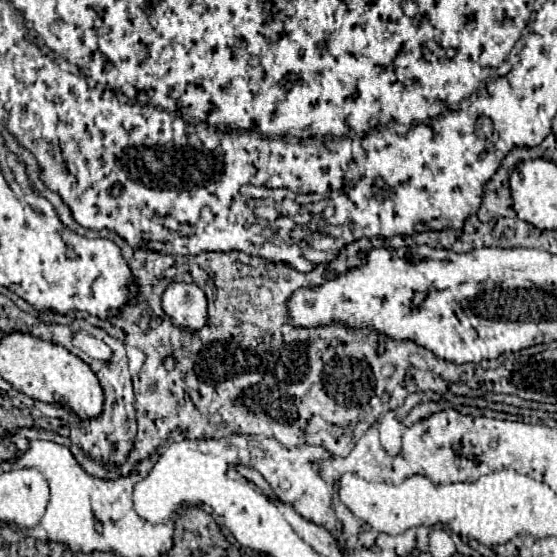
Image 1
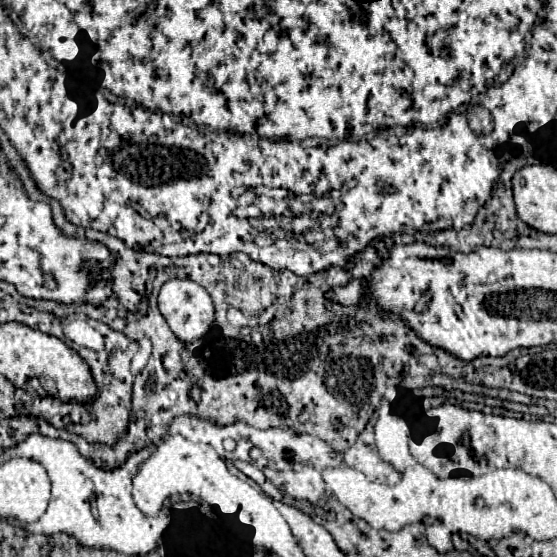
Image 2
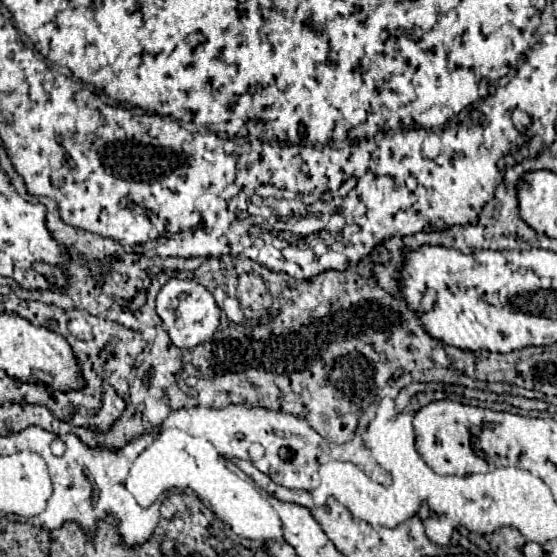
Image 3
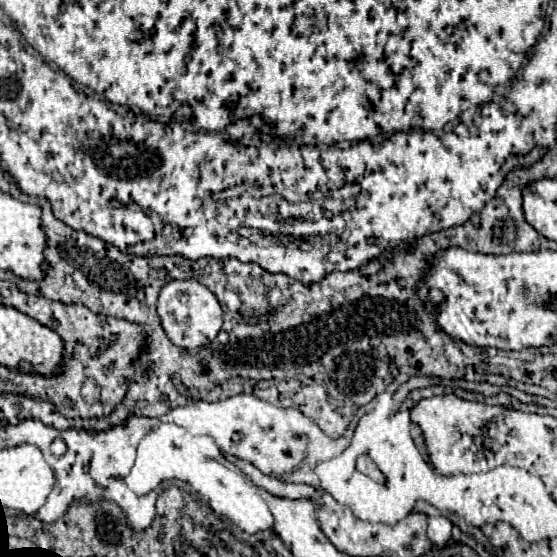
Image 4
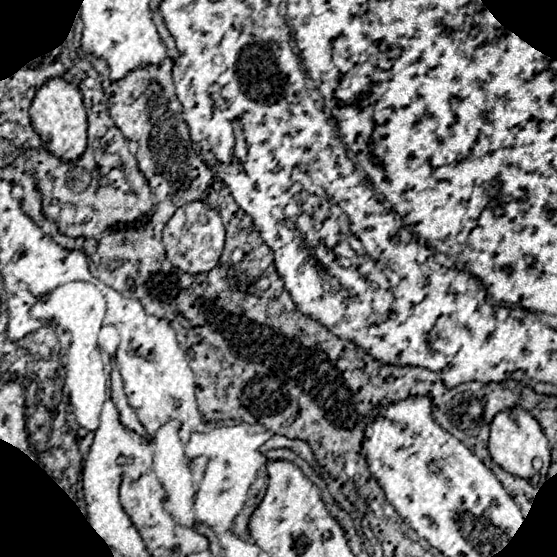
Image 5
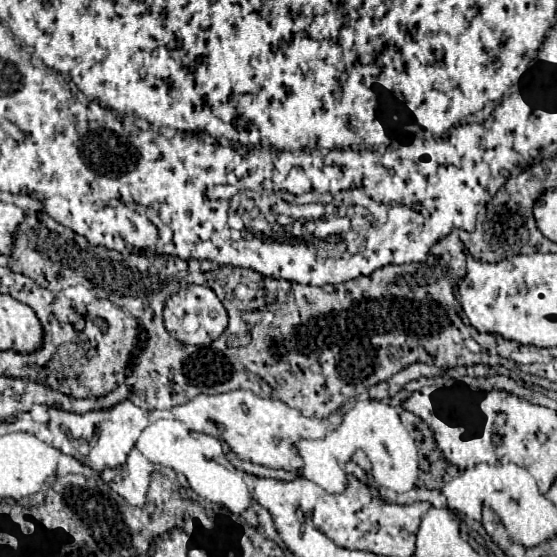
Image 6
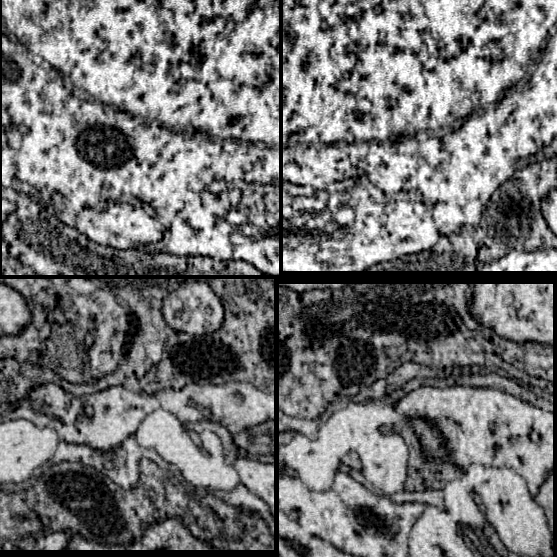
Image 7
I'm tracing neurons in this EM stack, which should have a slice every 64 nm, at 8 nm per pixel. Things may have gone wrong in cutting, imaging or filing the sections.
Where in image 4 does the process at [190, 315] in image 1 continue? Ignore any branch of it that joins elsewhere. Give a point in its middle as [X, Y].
[191, 316]

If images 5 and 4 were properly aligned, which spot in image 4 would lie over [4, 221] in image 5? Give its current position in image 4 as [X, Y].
[52, 443]

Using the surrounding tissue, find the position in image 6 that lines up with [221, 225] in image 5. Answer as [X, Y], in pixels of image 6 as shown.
[200, 285]

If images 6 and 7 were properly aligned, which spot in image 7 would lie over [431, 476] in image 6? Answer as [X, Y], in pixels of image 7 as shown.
[427, 481]

